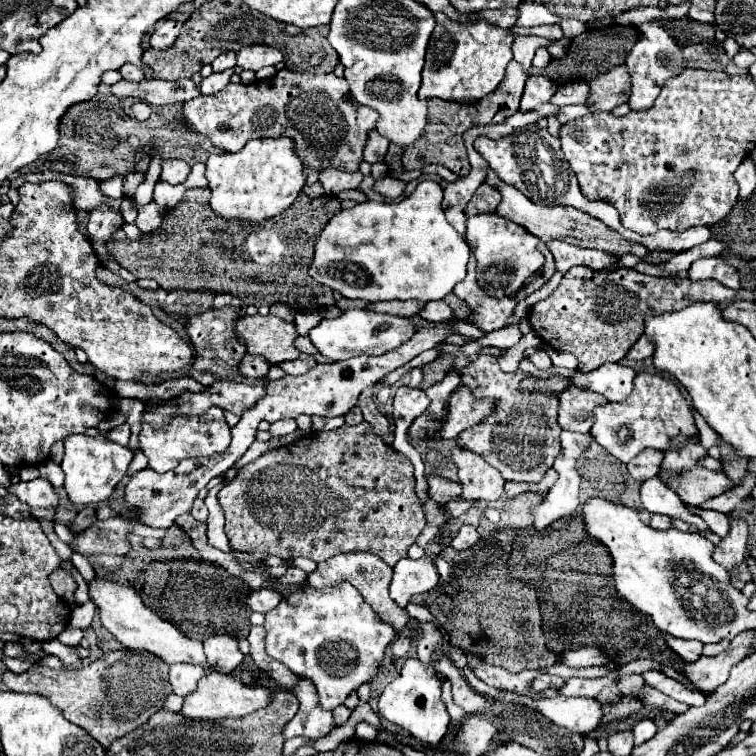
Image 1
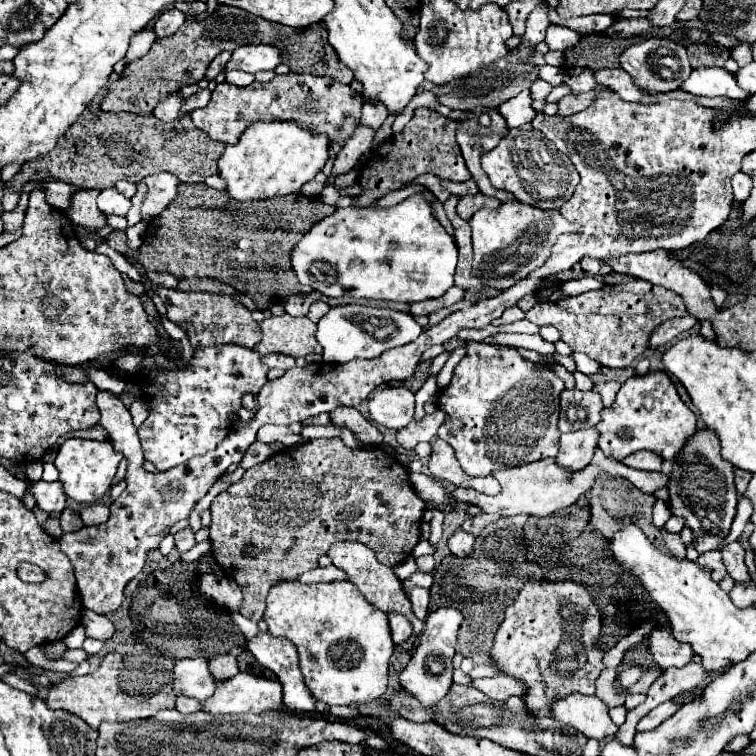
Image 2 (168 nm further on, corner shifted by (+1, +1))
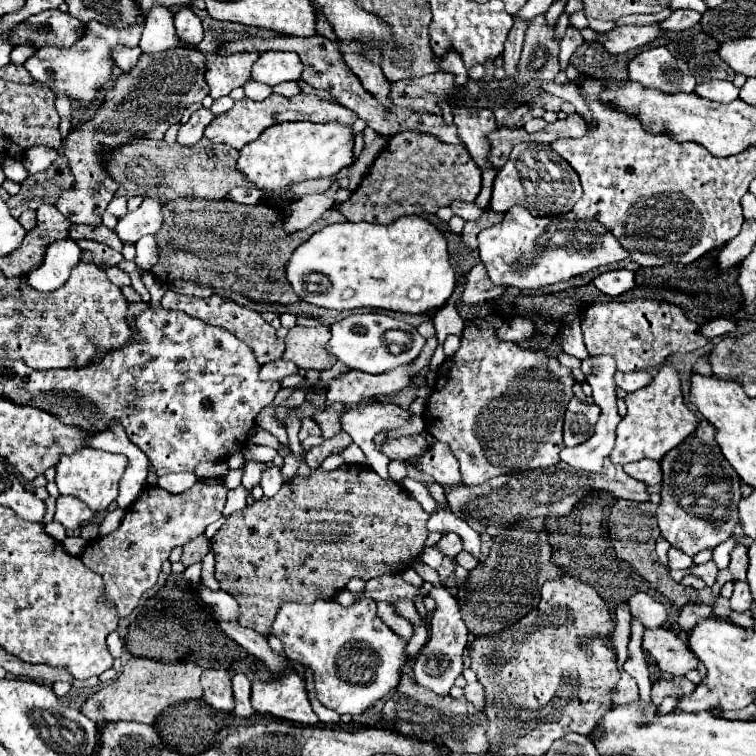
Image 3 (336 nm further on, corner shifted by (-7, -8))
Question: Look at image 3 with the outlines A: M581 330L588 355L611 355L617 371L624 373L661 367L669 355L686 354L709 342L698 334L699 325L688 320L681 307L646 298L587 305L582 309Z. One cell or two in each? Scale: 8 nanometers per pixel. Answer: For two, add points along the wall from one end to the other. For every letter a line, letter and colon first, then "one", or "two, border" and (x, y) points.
A: one

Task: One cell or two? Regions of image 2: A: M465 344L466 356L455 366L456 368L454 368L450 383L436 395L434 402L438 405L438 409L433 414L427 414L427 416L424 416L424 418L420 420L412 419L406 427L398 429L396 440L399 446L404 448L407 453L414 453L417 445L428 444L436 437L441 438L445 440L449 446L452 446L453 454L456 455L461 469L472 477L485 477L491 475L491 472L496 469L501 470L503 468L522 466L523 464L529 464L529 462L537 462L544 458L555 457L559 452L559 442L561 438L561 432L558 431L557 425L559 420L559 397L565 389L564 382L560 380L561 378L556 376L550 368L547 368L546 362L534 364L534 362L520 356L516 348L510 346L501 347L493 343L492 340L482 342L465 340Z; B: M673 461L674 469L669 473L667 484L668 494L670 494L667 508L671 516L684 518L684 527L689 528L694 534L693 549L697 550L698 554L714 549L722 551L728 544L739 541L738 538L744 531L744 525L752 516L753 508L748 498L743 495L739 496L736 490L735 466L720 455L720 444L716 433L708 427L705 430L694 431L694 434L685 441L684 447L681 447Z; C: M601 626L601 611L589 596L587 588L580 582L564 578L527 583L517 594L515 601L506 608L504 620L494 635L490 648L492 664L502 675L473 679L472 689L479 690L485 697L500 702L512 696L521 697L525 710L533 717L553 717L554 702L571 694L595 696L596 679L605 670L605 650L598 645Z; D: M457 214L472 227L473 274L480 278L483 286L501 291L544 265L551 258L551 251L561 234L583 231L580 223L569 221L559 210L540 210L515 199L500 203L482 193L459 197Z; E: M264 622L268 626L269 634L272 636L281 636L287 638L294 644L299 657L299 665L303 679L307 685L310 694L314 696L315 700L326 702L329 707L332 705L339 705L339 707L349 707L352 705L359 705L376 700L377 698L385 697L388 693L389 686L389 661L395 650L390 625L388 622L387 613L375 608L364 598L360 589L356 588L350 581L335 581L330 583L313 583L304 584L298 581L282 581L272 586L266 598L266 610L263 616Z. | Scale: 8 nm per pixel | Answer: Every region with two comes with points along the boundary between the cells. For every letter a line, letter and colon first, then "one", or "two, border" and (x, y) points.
A: two, border (438, 409), (442, 410), (444, 419), (436, 430), (437, 436)
B: two, border (740, 496), (731, 525), (727, 533), (716, 545), (717, 548)
C: two, border (502, 675), (511, 676), (524, 686), (524, 693), (520, 696)
D: two, border (501, 203), (495, 208), (483, 208), (476, 211), (469, 220)
E: one

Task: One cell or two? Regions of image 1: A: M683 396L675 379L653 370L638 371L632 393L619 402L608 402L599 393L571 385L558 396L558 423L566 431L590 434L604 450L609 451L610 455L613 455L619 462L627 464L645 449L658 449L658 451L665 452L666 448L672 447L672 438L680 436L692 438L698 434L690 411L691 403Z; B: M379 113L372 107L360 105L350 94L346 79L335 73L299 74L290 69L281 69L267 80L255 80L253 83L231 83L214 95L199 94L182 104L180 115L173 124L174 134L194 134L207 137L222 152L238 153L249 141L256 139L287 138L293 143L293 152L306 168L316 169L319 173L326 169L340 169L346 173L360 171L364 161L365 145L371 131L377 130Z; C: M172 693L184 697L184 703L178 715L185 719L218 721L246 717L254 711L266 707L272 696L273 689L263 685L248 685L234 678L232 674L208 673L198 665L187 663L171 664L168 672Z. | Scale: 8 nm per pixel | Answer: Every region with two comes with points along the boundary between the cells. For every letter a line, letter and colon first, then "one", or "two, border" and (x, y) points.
A: two, border (607, 403), (598, 405), (592, 411), (593, 421), (589, 429), (590, 433)
B: one
C: two, border (206, 674), (195, 686), (184, 697)

